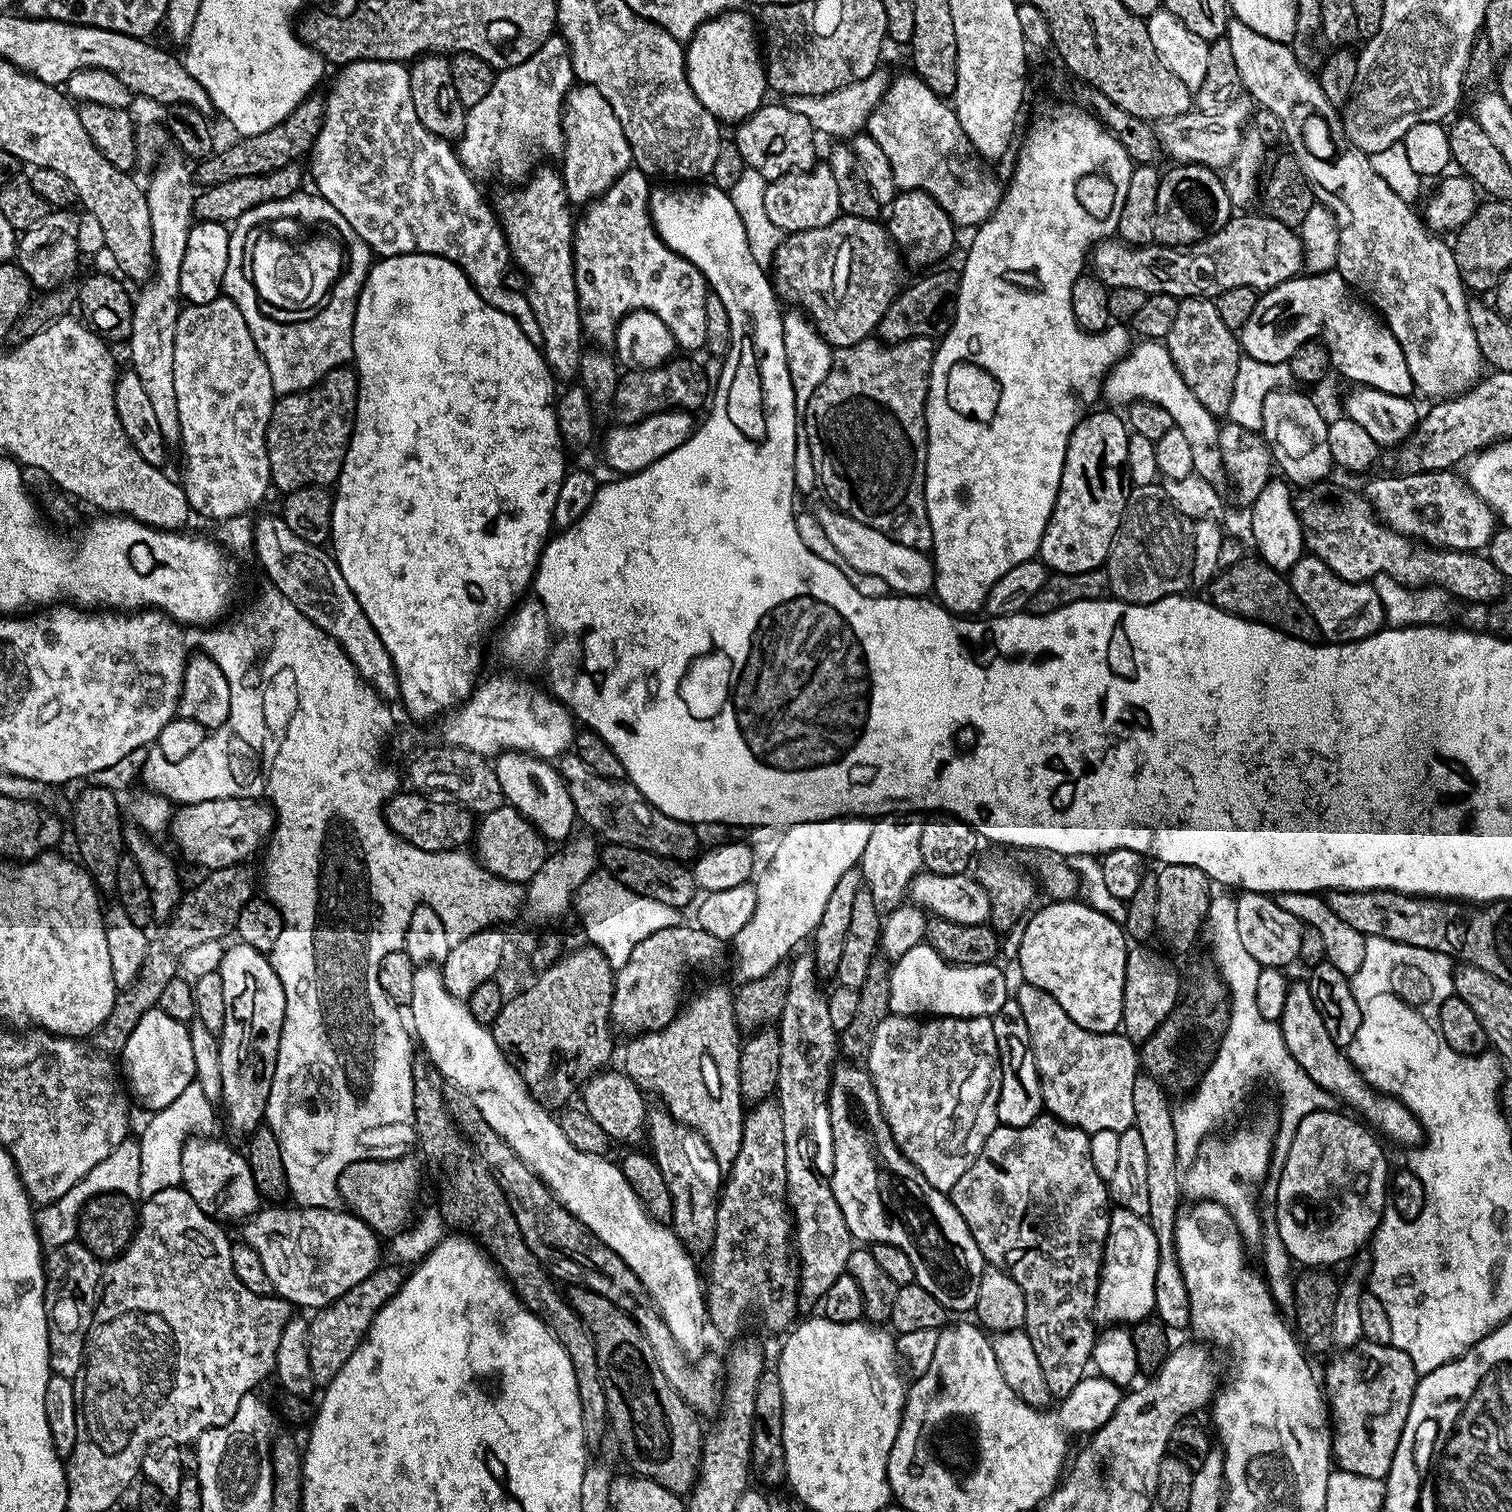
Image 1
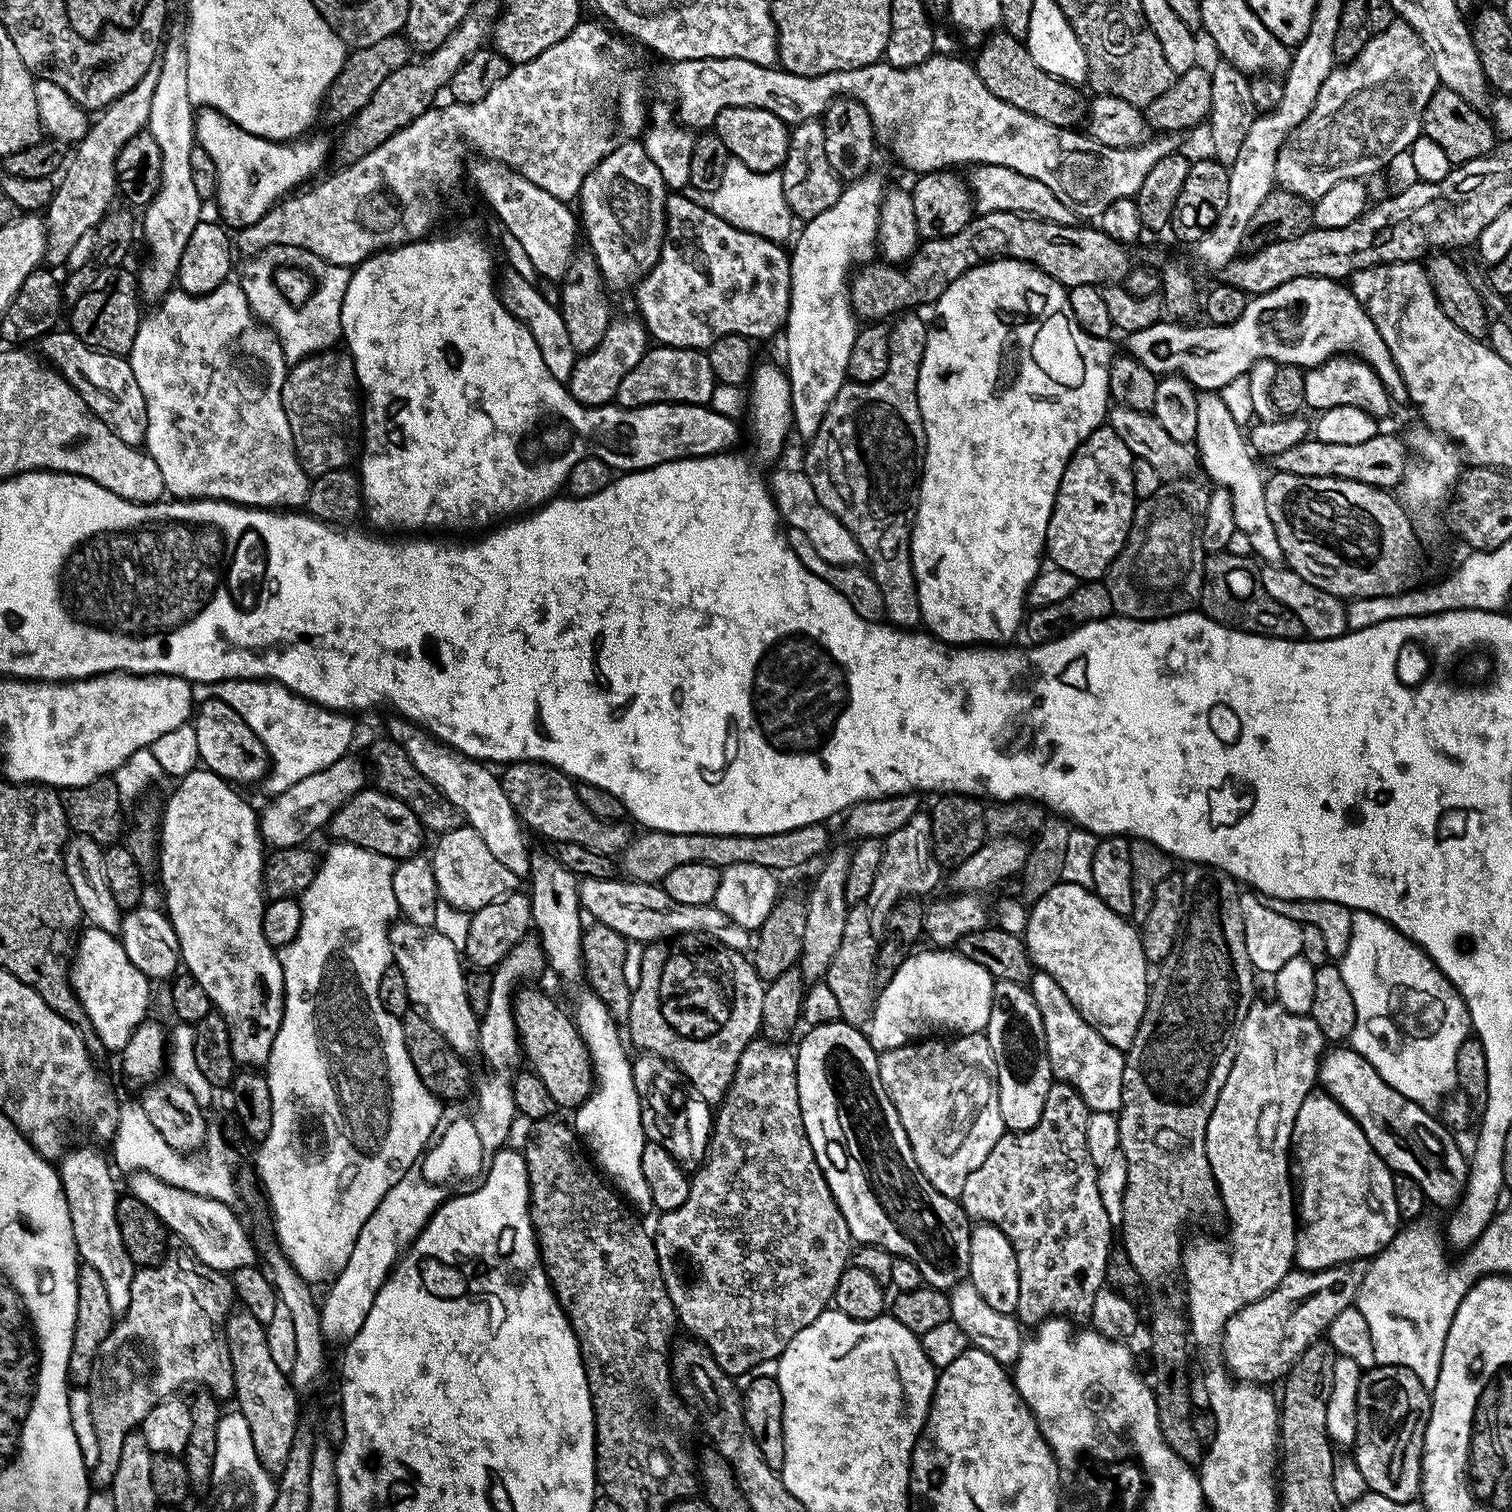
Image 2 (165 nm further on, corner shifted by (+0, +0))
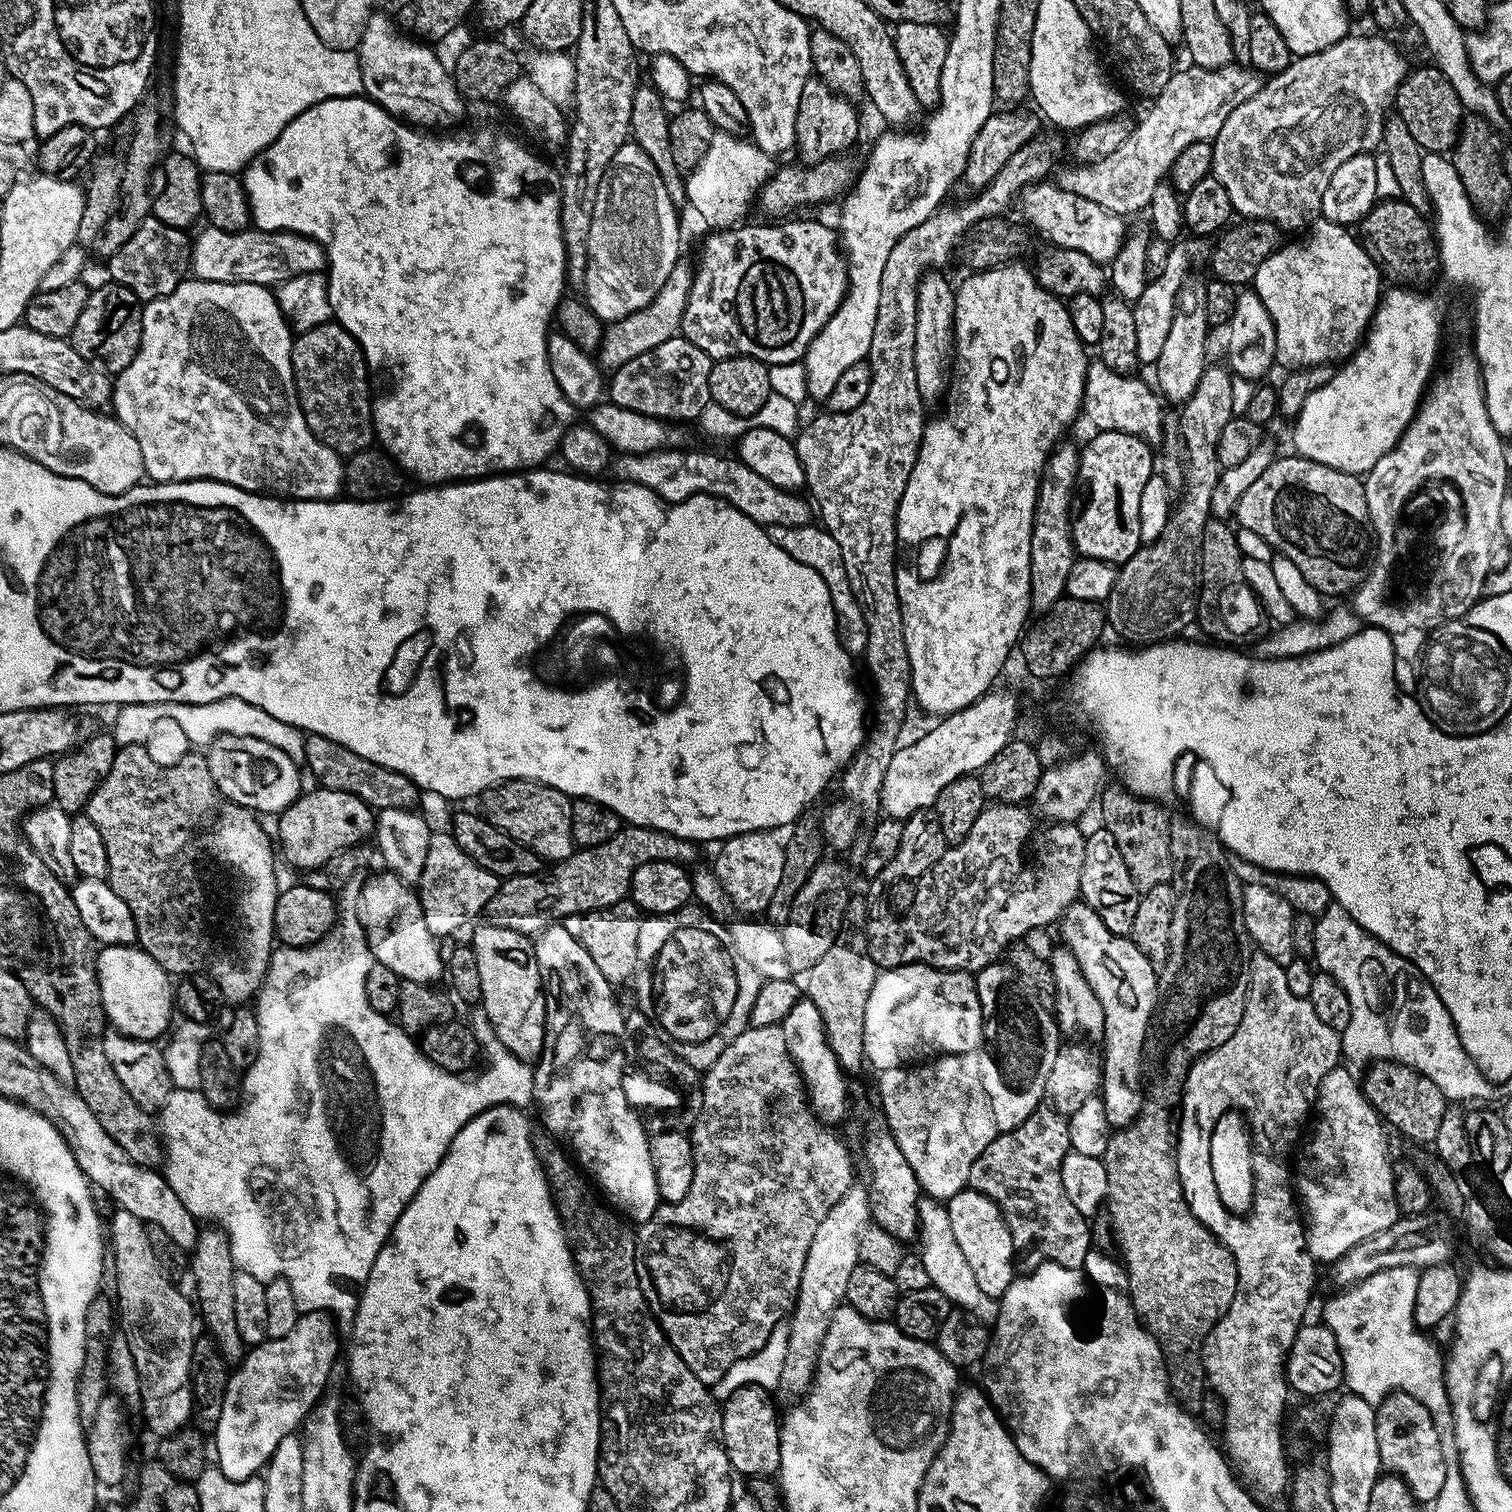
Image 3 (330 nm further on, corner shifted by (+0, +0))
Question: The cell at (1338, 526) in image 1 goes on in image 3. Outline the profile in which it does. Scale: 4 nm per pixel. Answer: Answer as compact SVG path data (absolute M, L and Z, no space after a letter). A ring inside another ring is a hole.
M1299 454L1291 455L1273 459L1272 464L1262 470L1262 475L1246 486L1246 494L1238 498L1234 520L1239 527L1254 530L1273 551L1292 561L1306 582L1323 597L1349 595L1368 576L1376 553L1376 532L1366 506L1364 480L1359 475L1339 472Z

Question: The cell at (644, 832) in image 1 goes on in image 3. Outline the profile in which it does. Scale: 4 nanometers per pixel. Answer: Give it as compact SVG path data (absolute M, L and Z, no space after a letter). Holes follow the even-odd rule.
M506 780L483 793L482 815L495 828L501 828L522 846L532 848L544 862L569 860L574 851L570 814L572 800L565 792L554 790L536 780Z

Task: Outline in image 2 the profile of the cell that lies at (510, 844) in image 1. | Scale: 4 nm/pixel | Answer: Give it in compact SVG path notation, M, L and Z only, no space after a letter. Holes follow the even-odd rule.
M469 826L451 828L439 837L436 849L430 852L434 882L440 891L441 901L448 908L461 908L466 913L500 900L518 888L517 876L506 870L482 840L482 835Z

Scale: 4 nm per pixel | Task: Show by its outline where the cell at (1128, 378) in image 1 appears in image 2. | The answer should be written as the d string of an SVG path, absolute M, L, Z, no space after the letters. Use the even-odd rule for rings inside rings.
M1200 392L1198 395L1198 430L1194 441L1198 462L1213 481L1213 485L1225 488L1232 499L1234 522L1238 530L1244 532L1250 541L1252 554L1263 563L1281 565L1284 554L1266 511L1265 473L1260 473L1257 457L1254 455L1242 426L1234 422L1226 402L1219 394Z

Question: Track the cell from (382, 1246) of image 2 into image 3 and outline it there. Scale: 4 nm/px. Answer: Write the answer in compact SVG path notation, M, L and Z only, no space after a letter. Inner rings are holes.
M310 1311L303 1313L294 1324L294 1329L290 1330L290 1334L284 1335L282 1338L269 1338L261 1344L253 1345L244 1356L244 1359L237 1365L236 1369L231 1373L228 1380L228 1386L225 1394L225 1402L222 1405L222 1416L218 1420L217 1428L214 1431L216 1438L216 1452L214 1448L214 1460L217 1460L218 1471L226 1478L231 1480L250 1480L253 1479L267 1465L268 1460L274 1454L274 1450L278 1450L278 1442L282 1442L282 1438L293 1435L303 1425L309 1412L315 1404L319 1404L323 1390L328 1382L328 1378L332 1372L334 1362L338 1356L338 1336L336 1334L335 1319L331 1313L322 1311Z

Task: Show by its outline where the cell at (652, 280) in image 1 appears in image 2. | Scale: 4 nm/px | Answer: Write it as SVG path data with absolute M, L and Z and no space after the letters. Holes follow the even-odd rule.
M672 194L667 197L664 205L664 215L666 217L666 240L664 248L660 251L660 261L649 270L645 276L635 285L636 304L640 307L638 312L639 319L643 320L645 328L653 337L656 336L661 345L671 346L674 348L698 348L707 349L715 340L722 338L726 334L738 334L746 336L753 342L759 340L768 340L772 335L779 333L784 325L788 323L788 307L790 306L790 266L792 265L789 253L784 252L779 243L774 240L767 240L761 236L750 234L746 230L738 230L734 226L730 226L730 222L726 222L722 218L718 218L718 214L714 214L711 207L695 204L690 197L684 196L688 194Z

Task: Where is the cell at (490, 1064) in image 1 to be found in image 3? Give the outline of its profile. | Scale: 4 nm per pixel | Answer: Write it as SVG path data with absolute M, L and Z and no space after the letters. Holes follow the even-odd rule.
M380 870L377 876L365 882L364 889L359 889L358 908L375 963L394 970L401 981L409 984L435 985L436 979L445 975L446 960L436 945L438 937L426 926L420 897L409 884L399 880L393 872Z

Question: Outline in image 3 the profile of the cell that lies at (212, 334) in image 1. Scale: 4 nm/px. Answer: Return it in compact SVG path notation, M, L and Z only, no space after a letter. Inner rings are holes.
M186 278L170 294L147 301L143 309L140 345L130 366L126 366L115 377L110 404L111 407L116 407L115 419L126 430L130 430L134 438L138 438L138 446L144 459L144 474L149 481L169 484L175 480L217 480L247 492L259 492L262 496L286 500L334 500L341 495L344 486L344 460L337 452L330 450L330 446L314 438L310 426L306 426L306 418L302 414L300 399L296 393L296 380L292 377L294 332L271 287L250 282L227 284Z

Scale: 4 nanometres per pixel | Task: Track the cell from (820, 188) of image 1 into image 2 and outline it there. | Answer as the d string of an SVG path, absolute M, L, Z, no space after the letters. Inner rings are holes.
M819 119L807 120L791 129L788 137L788 157L784 159L780 177L788 208L793 217L800 219L801 216L801 221L814 219L818 214L822 214L822 210L830 210L830 206L838 202L842 181L826 158L826 134Z

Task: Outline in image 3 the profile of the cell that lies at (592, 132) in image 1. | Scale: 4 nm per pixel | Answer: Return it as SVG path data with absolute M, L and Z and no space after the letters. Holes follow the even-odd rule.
M634 142L622 145L618 154L614 154L614 158L602 178L602 186L598 186L598 202L594 202L594 222L590 222L590 238L588 239L588 259L590 263L586 266L582 296L590 306L590 310L594 310L594 314L598 314L600 320L611 322L621 320L626 314L634 314L634 310L642 310L642 306L650 303L654 294L658 294L658 290L662 290L662 282L666 282L666 278L670 278L670 270L674 270L676 261L681 259L682 256L682 252L680 252L680 220L676 217L676 212L678 212L677 205L672 203L670 194L654 166L654 162L650 162L650 158Z

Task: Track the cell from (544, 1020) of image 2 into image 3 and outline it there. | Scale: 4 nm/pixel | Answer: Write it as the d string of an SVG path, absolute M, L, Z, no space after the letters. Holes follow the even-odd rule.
M484 922L473 934L470 946L478 958L478 978L482 981L482 1012L489 1020L496 1040L522 1061L539 1061L544 1055L544 1036L548 1032L548 1023L544 976L538 966L533 937L518 930L508 930Z

